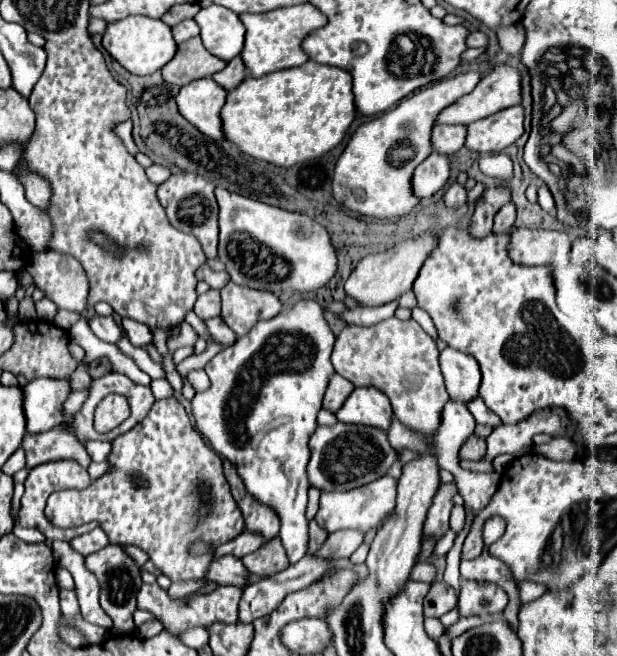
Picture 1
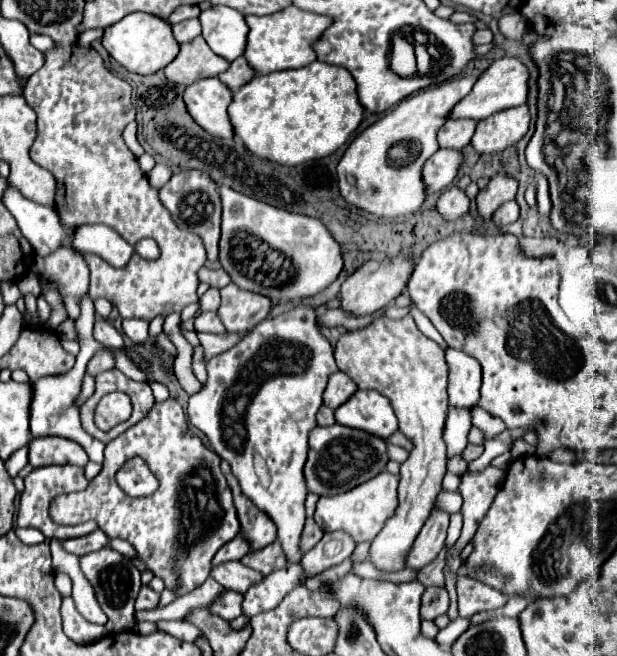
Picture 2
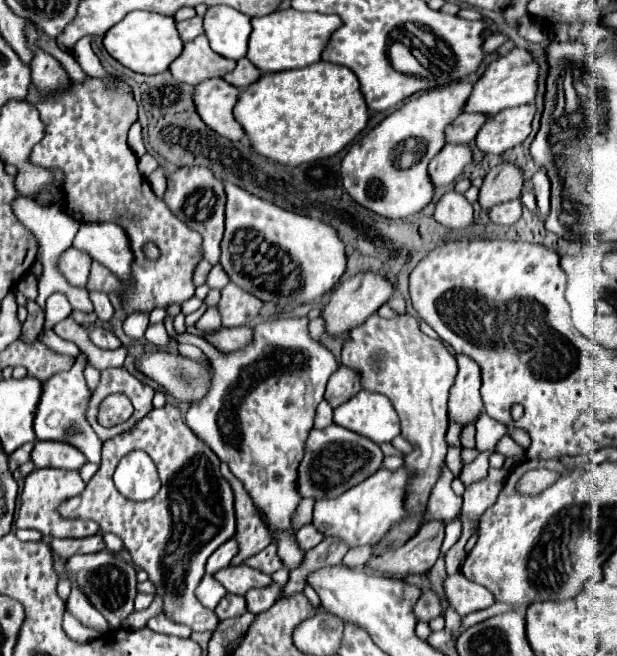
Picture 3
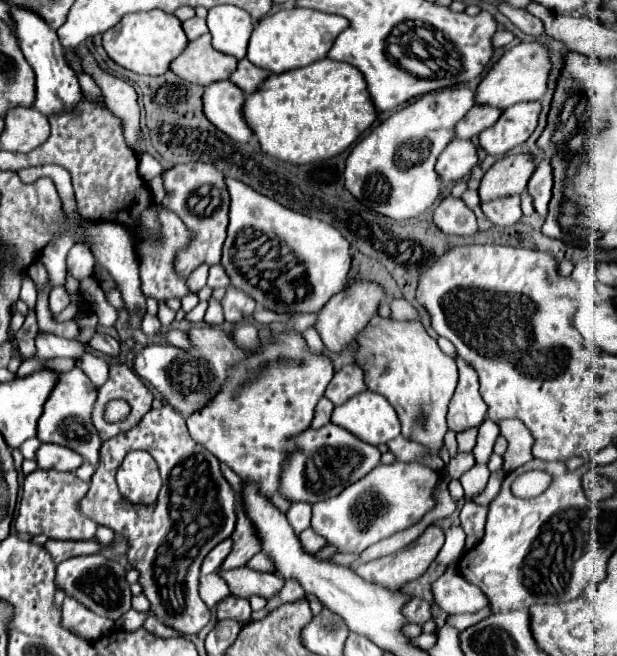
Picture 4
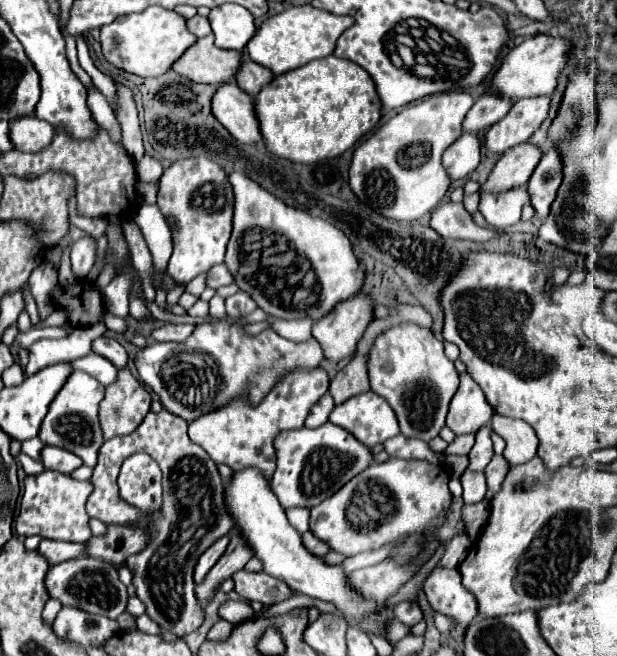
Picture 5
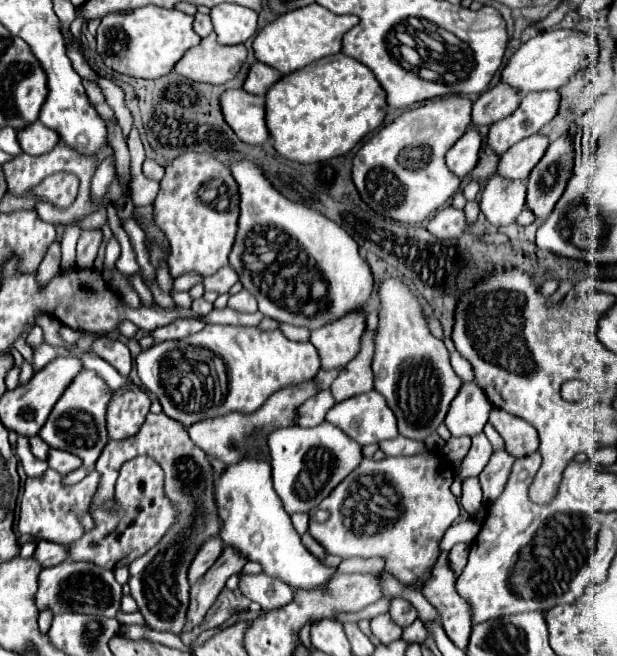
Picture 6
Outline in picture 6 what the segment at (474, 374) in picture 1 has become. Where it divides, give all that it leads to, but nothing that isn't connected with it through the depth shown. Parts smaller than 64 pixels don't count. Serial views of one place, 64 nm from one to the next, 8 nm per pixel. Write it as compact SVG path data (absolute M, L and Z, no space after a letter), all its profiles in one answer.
M462 384L458 396L452 400L446 426L452 436L476 436L488 422L492 404L476 384Z

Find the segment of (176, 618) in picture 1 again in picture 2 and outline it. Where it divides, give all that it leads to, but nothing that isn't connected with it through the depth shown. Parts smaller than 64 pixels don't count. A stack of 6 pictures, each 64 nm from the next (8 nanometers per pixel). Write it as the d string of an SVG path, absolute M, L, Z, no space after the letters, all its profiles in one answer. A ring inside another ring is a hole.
M142 586L136 599L136 610L154 610L158 604L158 598L160 596L154 590L150 590L148 586ZM226 590L214 600L214 604L210 606L210 612L218 614L224 620L232 620L232 618L242 614L242 600L244 600L242 594Z

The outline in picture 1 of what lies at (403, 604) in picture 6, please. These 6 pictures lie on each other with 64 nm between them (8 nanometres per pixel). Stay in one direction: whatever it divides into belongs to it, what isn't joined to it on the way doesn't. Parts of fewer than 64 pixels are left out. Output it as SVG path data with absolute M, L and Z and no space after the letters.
M444 582L432 584L424 598L424 616L440 618L442 614L450 612L456 606L456 596L458 592L448 588Z

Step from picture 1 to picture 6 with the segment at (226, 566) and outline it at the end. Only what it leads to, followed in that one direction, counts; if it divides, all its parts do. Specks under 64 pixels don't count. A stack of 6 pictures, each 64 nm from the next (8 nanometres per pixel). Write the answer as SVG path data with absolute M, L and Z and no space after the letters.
M244 574L240 580L240 590L246 598L252 602L258 602L262 610L274 610L282 608L288 602L292 602L294 590L290 584L284 584L282 580L276 580L268 574Z

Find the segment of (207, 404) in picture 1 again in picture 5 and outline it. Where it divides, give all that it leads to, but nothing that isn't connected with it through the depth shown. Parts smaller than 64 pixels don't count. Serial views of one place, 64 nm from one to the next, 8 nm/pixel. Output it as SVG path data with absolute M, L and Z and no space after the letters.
M322 368L306 374L292 372L292 376L280 380L280 384L276 384L276 390L272 390L256 408L244 404L244 400L234 400L228 408L216 410L208 416L202 416L200 420L192 420L188 424L188 436L196 444L200 444L216 464L226 464L232 470L256 466L272 478L272 472L276 470L276 454L272 446L274 438L284 430L304 426L312 404L316 404L316 400L320 400L326 390L328 374Z

